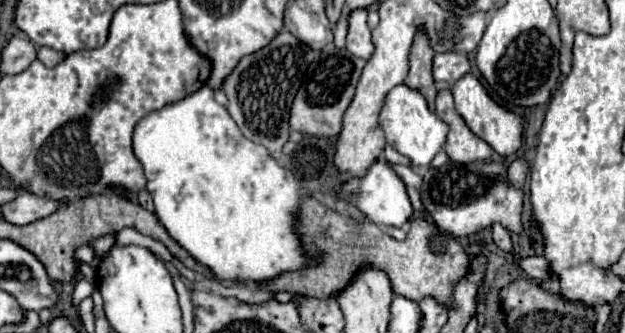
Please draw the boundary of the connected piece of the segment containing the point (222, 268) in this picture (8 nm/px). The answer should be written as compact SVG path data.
M204 85L200 91L176 101L176 103L170 103L158 111L152 111L148 113L146 117L142 117L134 129L134 153L136 157L142 161L144 165L144 173L146 173L146 179L148 179L148 193L152 195L152 201L154 201L154 209L156 209L156 217L158 221L164 225L164 229L170 233L170 237L188 251L188 255L198 261L200 265L206 265L214 279L218 281L228 281L228 283L264 283L264 281L270 281L270 279L276 279L284 273L290 273L290 271L300 271L304 269L308 263L310 263L310 255L304 251L304 245L300 241L300 235L298 235L298 229L296 229L296 221L298 221L298 207L300 207L300 201L310 195L308 191L302 191L302 187L298 185L298 181L294 179L294 173L290 169L284 169L270 153L266 147L262 145L256 145L252 143L250 139L246 139L242 135L242 131L238 129L238 125L234 123L234 119L230 117L230 113L226 111L226 107L218 105L216 99L214 99L214 91L212 87Z

